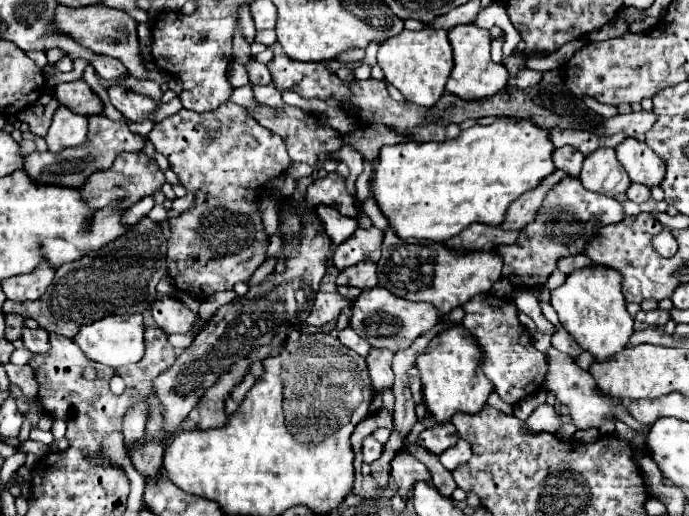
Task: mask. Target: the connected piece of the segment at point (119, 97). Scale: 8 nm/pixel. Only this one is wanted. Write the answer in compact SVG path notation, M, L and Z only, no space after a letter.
M112 84L108 88L108 98L110 98L110 104L118 112L122 112L122 116L126 116L126 118L130 118L134 122L140 122L140 120L148 118L150 112L158 106L152 98L136 94L136 92L128 90L122 84Z

